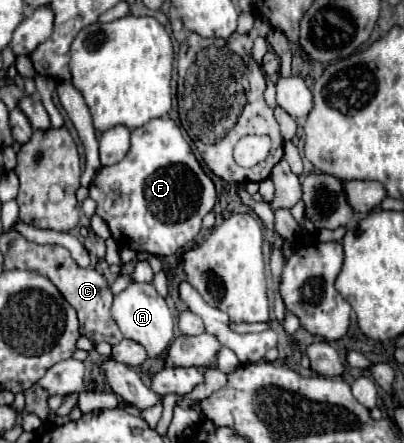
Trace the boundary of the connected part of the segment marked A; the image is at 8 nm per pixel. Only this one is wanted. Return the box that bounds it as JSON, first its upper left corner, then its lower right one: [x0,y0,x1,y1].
[111,283,175,359]

